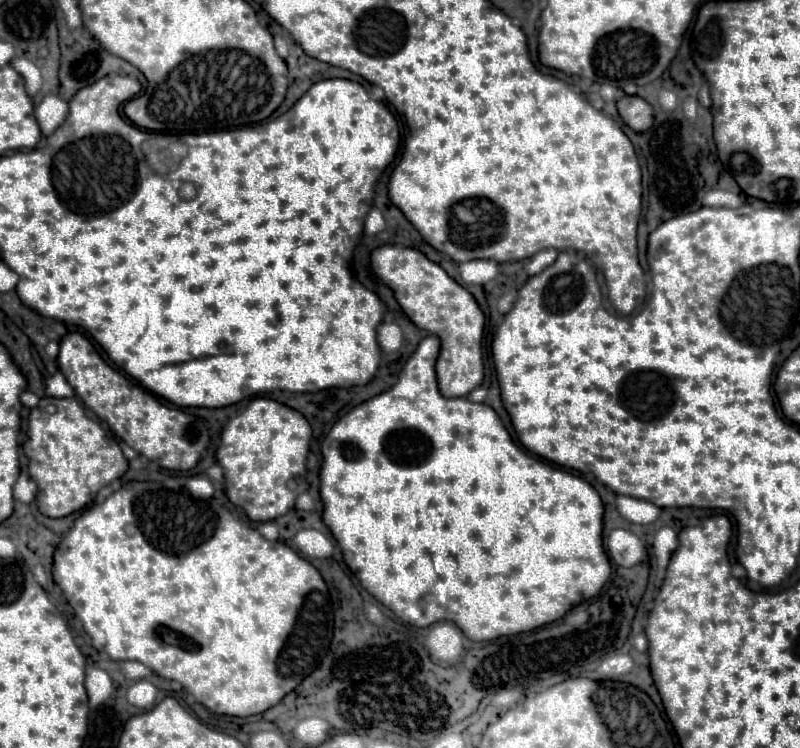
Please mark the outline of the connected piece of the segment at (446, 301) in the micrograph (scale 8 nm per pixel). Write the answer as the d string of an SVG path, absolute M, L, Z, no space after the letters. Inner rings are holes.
M381 246L371 254L371 268L375 276L387 284L405 314L415 326L441 338L441 354L437 360L437 380L441 394L467 396L483 382L483 328L485 314L469 290L455 282L439 264L413 248Z

